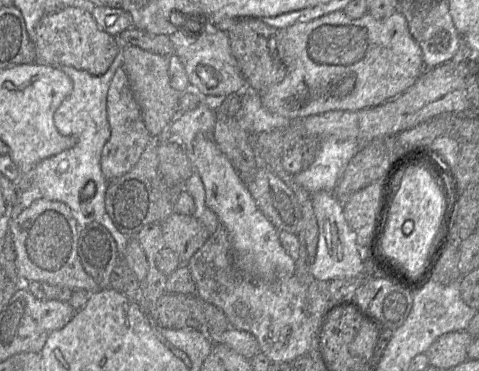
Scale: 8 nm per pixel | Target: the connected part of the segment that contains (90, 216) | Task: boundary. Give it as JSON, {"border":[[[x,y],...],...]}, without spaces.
{"border":[[[119,47],[114,61],[100,76],[75,67],[56,66],[70,77],[73,89],[54,112],[54,125],[62,136],[75,136],[77,143],[70,149],[40,161],[31,171],[31,197],[65,203],[77,221],[79,232],[91,222],[103,225],[116,241],[120,254],[125,251],[130,237],[116,228],[106,212],[105,193],[109,181],[102,173],[100,159],[103,147],[110,137],[107,94],[116,70],[122,66],[125,47]]]}

